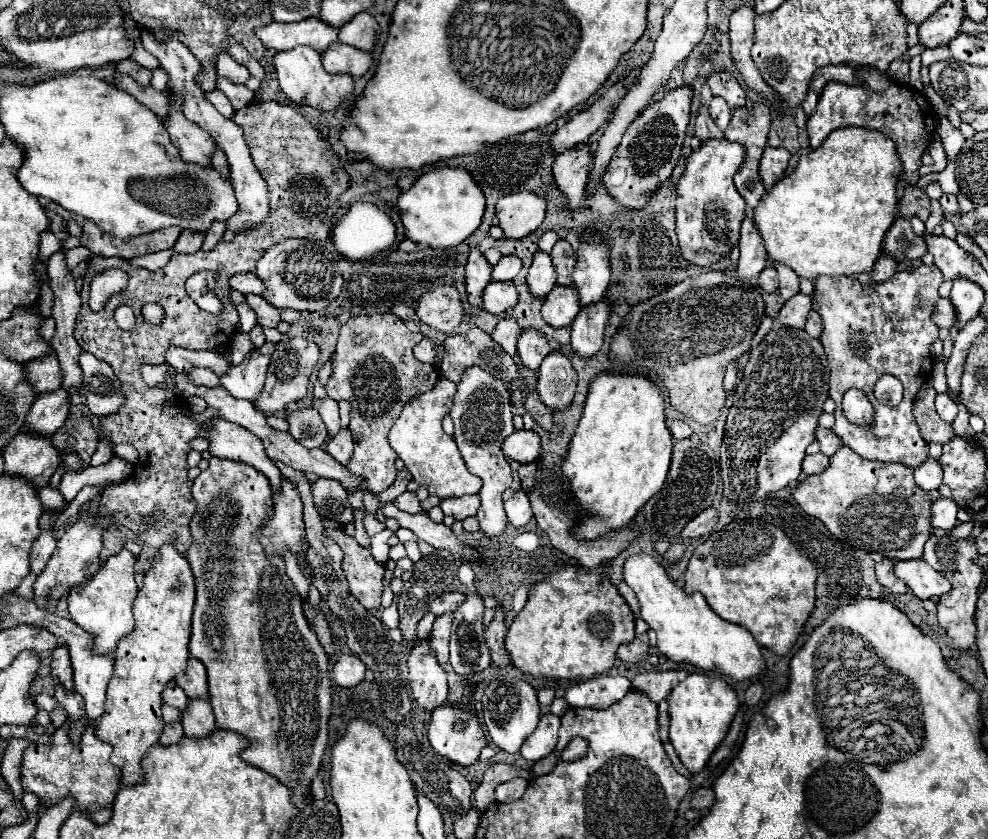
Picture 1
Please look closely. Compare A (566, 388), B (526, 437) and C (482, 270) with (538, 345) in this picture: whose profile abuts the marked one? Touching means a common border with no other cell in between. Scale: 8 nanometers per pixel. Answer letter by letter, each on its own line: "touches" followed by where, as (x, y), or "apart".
A: touches (543, 360)
B: apart
C: apart

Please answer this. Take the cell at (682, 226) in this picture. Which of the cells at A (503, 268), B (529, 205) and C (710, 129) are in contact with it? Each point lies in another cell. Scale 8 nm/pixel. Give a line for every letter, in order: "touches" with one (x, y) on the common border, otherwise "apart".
A: apart
B: apart
C: touches (712, 137)

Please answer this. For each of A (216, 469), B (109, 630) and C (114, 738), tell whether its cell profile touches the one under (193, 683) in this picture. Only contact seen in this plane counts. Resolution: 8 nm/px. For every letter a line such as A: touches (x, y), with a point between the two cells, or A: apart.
A: touches (206, 673)
B: apart
C: touches (185, 670)

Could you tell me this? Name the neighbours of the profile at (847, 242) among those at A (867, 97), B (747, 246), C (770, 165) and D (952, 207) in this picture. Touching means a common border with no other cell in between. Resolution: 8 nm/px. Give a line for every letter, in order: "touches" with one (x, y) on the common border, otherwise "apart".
A: touches (871, 129)
B: touches (761, 236)
C: touches (775, 183)
D: apart

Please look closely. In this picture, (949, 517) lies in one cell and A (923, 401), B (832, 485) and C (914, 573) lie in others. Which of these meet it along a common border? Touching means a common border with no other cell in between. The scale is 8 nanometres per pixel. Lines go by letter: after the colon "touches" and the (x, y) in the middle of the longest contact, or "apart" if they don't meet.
A: apart
B: touches (930, 515)
C: apart

